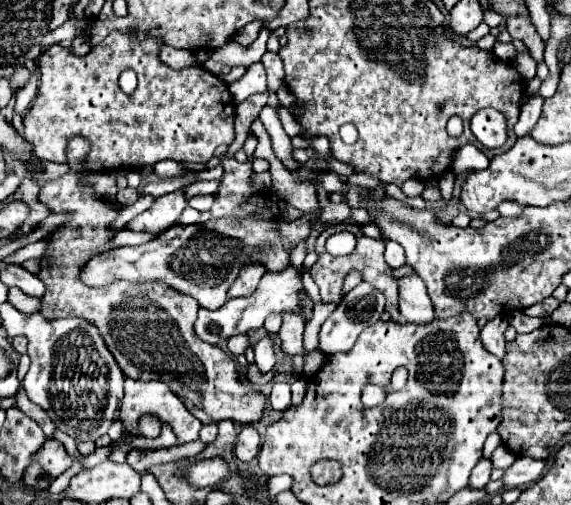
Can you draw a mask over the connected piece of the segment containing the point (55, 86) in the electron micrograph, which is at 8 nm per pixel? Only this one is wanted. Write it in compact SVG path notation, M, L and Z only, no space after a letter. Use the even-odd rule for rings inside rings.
M112 31L100 45L84 57L72 55L60 45L48 47L40 55L40 89L32 107L24 117L24 137L32 143L38 157L44 161L66 163L66 147L72 137L84 137L90 141L90 151L84 169L96 173L116 171L140 171L146 165L154 165L162 159L188 161L206 165L220 145L234 141L234 117L236 105L228 93L228 85L206 71L204 67L184 67L180 71L160 61L162 37L140 39L134 31ZM124 69L134 69L138 75L138 87L132 97L126 97L118 87L118 75Z

